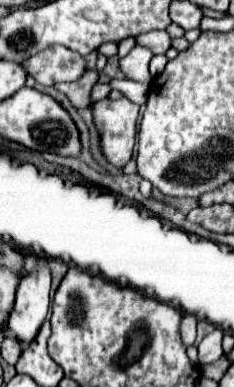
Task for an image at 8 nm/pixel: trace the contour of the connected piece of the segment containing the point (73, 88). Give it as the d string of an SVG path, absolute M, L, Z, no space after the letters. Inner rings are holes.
M87 69L77 81L63 81L63 83L55 83L53 87L61 93L65 93L69 97L69 101L75 105L75 107L91 107L91 101L89 101L89 93L91 93L91 87L97 83L97 71L91 71Z

